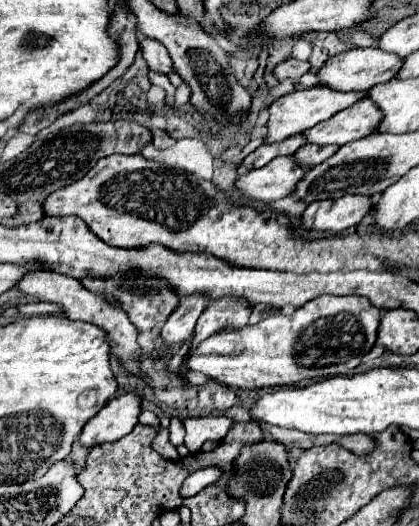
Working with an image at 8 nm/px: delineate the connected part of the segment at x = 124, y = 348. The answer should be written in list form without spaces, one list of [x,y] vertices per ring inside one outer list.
[[[43,270],[43,272],[31,272],[27,274],[21,282],[17,282],[17,288],[29,296],[37,296],[39,300],[45,302],[57,302],[65,308],[65,316],[69,320],[81,320],[81,322],[89,322],[99,326],[101,330],[107,332],[107,340],[111,346],[111,352],[119,356],[119,360],[123,362],[123,366],[127,370],[135,368],[139,372],[139,364],[141,364],[141,348],[137,344],[137,328],[129,322],[127,314],[121,308],[115,308],[111,304],[107,304],[101,296],[95,296],[91,292],[87,292],[79,280],[59,274],[59,272],[51,272],[51,270]]]

